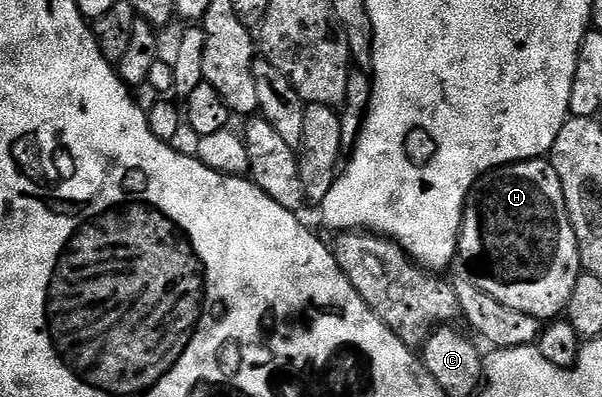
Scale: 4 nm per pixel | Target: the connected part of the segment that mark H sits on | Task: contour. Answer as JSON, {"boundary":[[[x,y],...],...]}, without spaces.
{"boundary":[[[545,157],[524,159],[518,163],[508,163],[505,167],[497,167],[494,171],[482,175],[473,186],[473,192],[469,194],[469,199],[465,203],[465,216],[461,222],[461,236],[457,242],[457,250],[460,262],[465,262],[465,271],[469,274],[466,276],[471,277],[471,282],[479,289],[483,289],[483,293],[491,293],[491,297],[495,297],[495,301],[499,301],[502,305],[507,305],[507,309],[519,309],[519,313],[531,313],[531,317],[542,321],[556,320],[571,301],[571,293],[575,290],[575,281],[583,273],[583,268],[575,229],[569,220],[567,205],[563,197],[563,185],[559,181],[559,173],[555,173],[552,162]]]}

